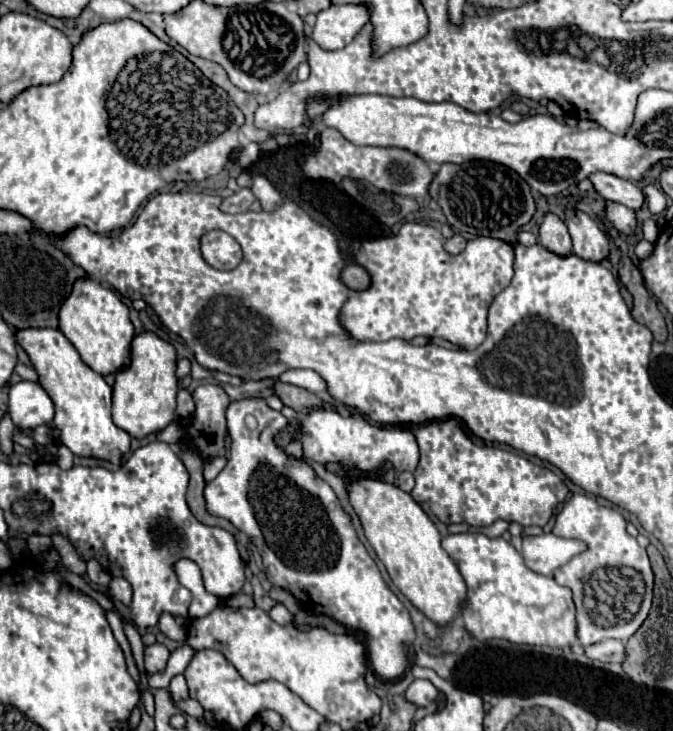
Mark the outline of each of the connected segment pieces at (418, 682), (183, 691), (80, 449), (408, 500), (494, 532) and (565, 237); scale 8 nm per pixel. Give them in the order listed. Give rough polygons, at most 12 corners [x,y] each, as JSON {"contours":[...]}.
{"contours":[[[416,678],[404,696],[428,706],[438,690],[430,680]],[[182,674],[172,678],[168,692],[176,704],[188,700]],[[58,328],[16,330],[60,444],[120,464],[112,388]],[[364,474],[348,500],[396,588],[436,624],[466,596],[440,532]],[[496,520],[494,524],[480,528],[484,536],[498,538],[508,530],[506,520]],[[544,214],[538,240],[550,252],[572,252],[564,220]]]}

